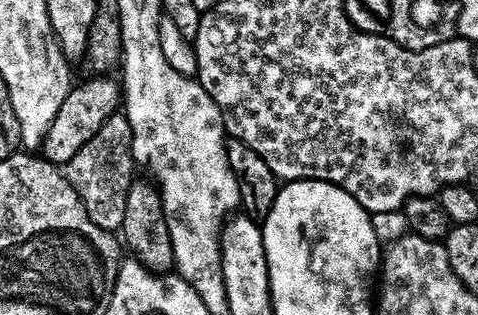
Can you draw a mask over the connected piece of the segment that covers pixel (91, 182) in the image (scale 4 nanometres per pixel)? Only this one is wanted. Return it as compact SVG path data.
M119 112L100 124L100 132L64 164L66 179L76 188L92 224L111 232L122 229L124 200L128 200L128 188L136 177L136 163L132 156L132 124L125 113Z

